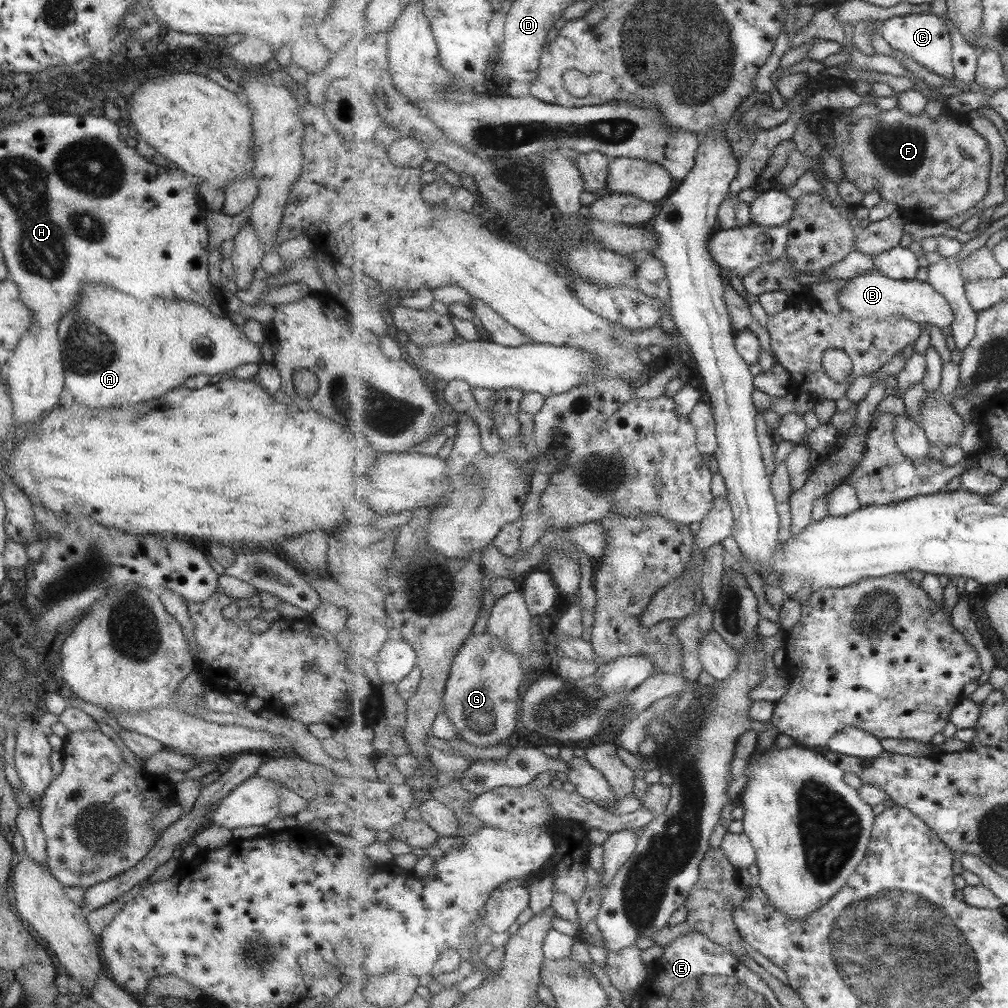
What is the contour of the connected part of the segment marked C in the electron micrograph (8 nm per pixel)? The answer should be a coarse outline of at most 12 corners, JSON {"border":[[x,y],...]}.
{"border":[[934,13],[884,22],[892,48],[957,77],[951,28]]}

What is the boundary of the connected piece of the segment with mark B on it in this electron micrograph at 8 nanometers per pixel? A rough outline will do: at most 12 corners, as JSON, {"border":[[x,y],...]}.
{"border":[[874,268],[848,279],[842,308],[862,319],[905,316],[953,328],[953,306],[932,283]]}

